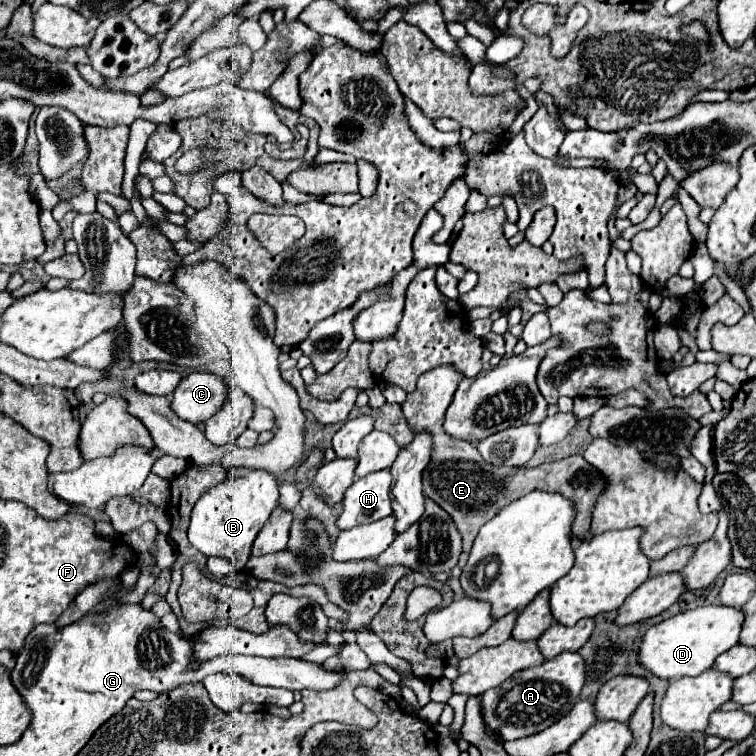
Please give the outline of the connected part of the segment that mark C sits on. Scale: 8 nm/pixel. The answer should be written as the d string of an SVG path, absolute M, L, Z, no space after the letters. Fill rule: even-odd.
M192 372L176 386L170 396L170 408L186 422L206 422L224 404L228 386L220 376L210 372Z

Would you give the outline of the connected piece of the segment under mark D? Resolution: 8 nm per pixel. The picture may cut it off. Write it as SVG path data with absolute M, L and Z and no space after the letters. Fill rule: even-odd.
M702 606L680 612L646 630L638 650L638 662L662 680L674 680L680 676L698 676L712 668L716 656L738 644L744 614L728 606Z

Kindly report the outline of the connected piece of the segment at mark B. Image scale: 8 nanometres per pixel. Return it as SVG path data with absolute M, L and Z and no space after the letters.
M252 470L248 476L212 486L194 506L188 540L204 556L226 558L236 570L242 570L250 558L252 542L278 504L278 482L266 470Z

